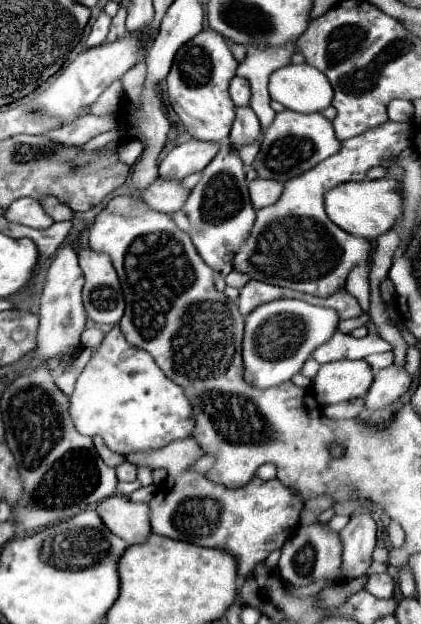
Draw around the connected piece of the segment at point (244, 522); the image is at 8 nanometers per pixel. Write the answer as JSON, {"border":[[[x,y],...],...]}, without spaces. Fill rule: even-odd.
{"border":[[[189,437],[173,441],[161,449],[125,455],[125,459],[135,465],[151,465],[167,471],[165,483],[149,503],[153,531],[169,539],[227,551],[235,557],[237,573],[243,579],[259,561],[265,561],[273,549],[283,547],[283,543],[295,533],[303,503],[289,487],[283,487],[279,479],[261,481],[255,477],[247,487],[239,489],[215,485],[203,473],[189,471],[189,465],[193,465],[201,455],[203,451],[195,439]]]}

